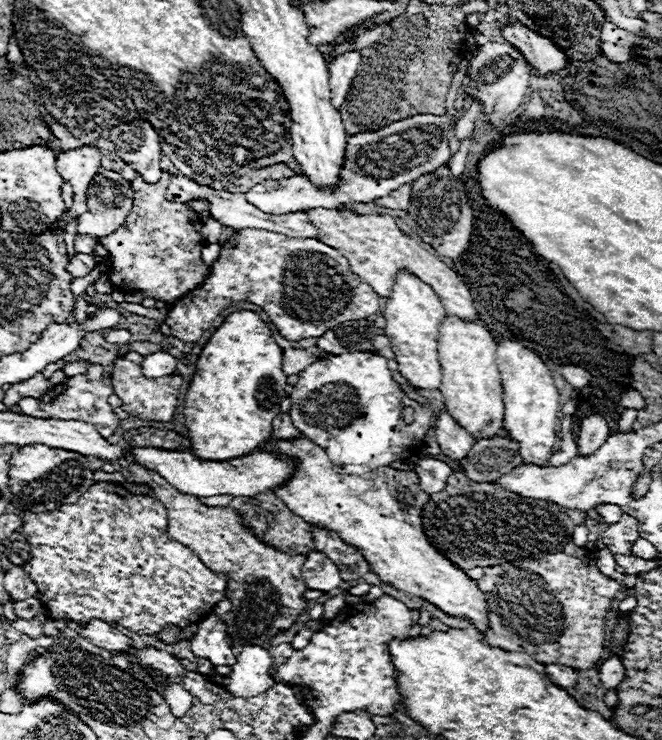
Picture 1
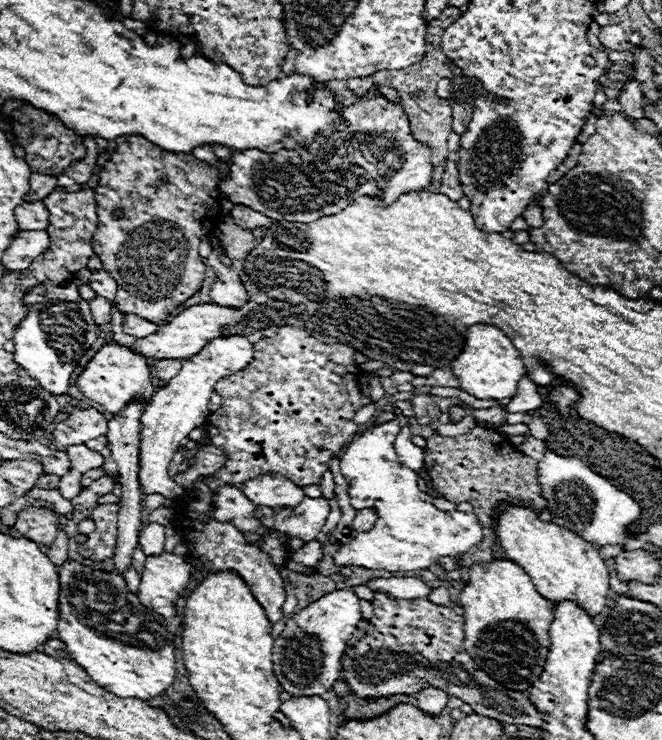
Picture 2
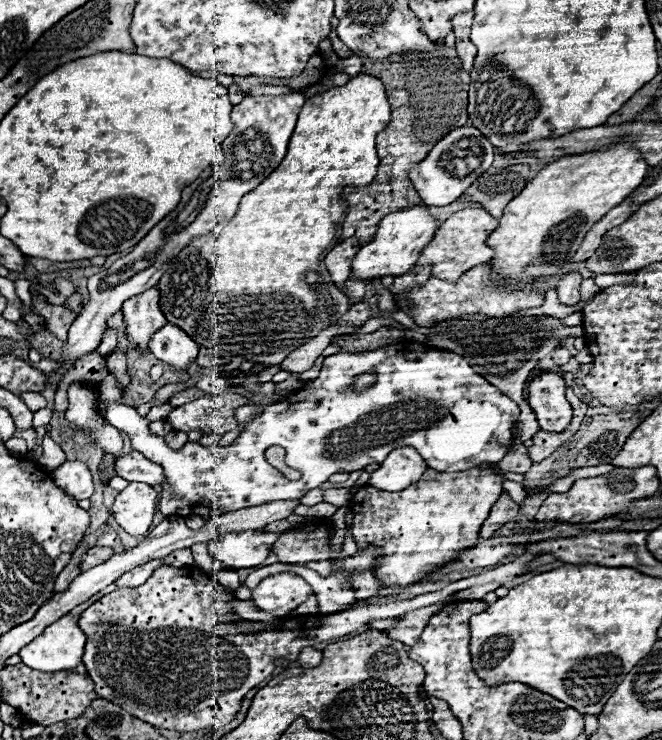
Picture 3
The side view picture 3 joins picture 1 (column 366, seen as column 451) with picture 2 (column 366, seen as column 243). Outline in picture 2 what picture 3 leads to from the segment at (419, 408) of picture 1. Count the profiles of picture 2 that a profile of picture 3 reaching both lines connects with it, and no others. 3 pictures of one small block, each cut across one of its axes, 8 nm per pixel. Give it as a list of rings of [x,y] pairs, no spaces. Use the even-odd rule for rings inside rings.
[[[400,416],[394,420],[402,420],[402,424],[376,426],[376,428],[366,430],[346,448],[346,452],[340,458],[340,468],[348,482],[348,494],[354,500],[352,506],[356,510],[362,510],[362,508],[376,510],[378,518],[382,520],[382,542],[348,542],[348,544],[344,544],[334,556],[336,566],[361,566],[370,570],[390,570],[390,572],[424,570],[424,568],[436,564],[442,556],[458,556],[462,552],[468,552],[472,546],[478,546],[484,538],[482,526],[480,526],[476,514],[466,514],[466,512],[458,512],[458,510],[452,510],[450,514],[442,512],[432,504],[432,496],[418,490],[416,472],[398,462],[398,454],[394,448],[396,434],[400,432],[400,428],[404,424],[408,424],[408,418]]]

